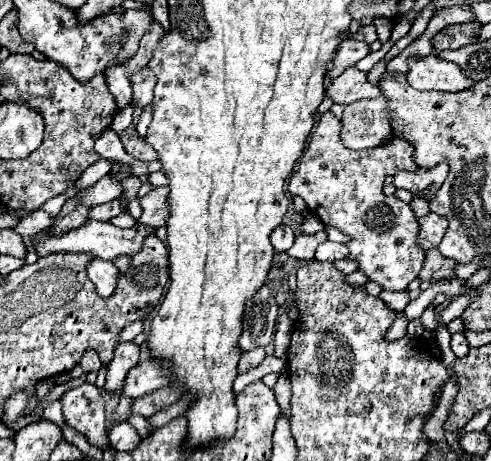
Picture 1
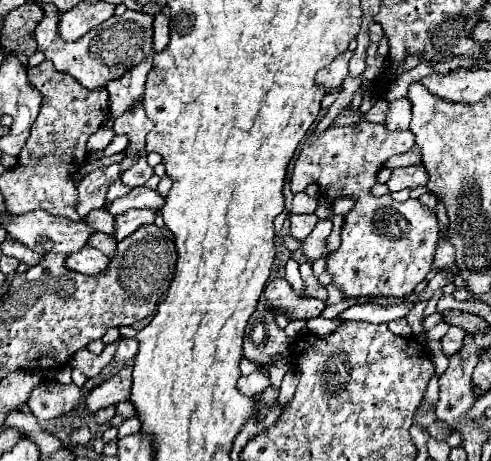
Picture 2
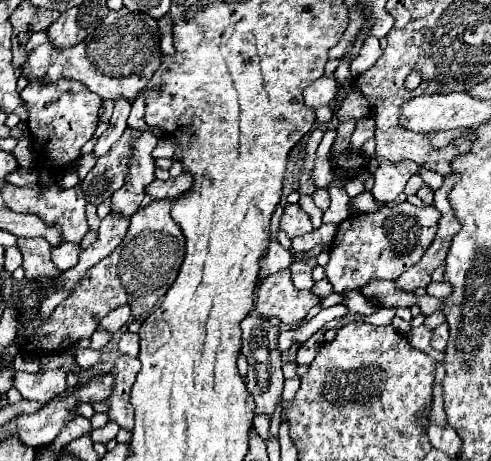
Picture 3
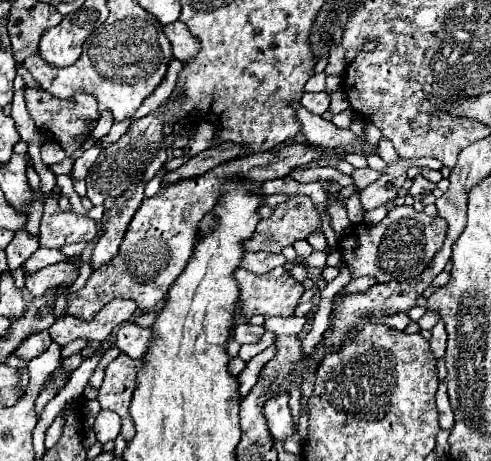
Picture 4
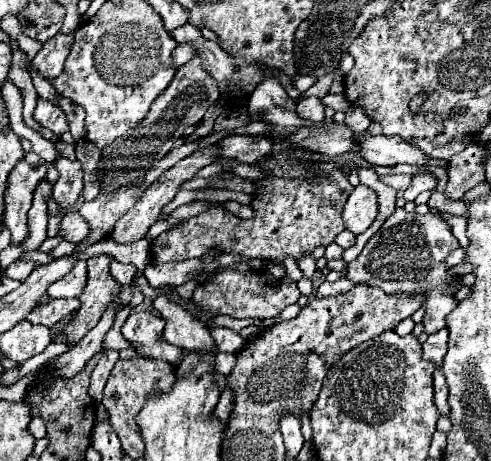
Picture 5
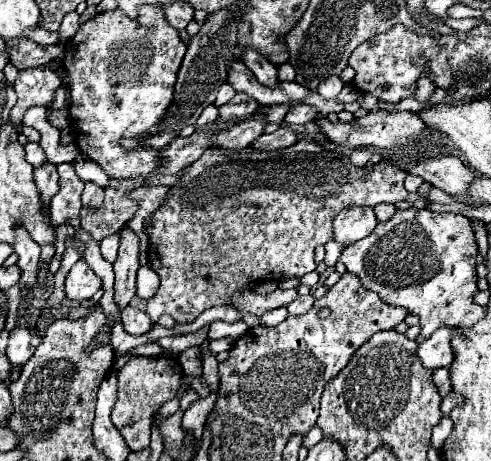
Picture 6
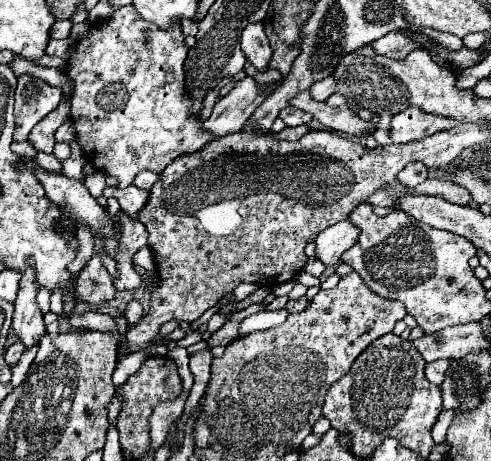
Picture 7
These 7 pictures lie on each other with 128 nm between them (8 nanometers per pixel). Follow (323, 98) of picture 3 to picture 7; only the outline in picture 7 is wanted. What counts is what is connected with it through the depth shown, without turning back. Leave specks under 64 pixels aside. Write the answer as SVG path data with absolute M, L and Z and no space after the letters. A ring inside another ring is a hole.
M286 106L280 112L280 118L286 122L286 126L300 126L300 124L308 124L312 120L312 114L304 112L304 110L298 110L294 106Z

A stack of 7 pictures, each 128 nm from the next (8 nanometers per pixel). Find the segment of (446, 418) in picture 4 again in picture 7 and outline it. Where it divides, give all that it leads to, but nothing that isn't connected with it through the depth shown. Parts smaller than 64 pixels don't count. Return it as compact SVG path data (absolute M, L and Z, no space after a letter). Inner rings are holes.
M448 360L428 362L428 364L426 364L426 378L428 378L432 384L442 384L444 374L446 374L446 368L448 368Z

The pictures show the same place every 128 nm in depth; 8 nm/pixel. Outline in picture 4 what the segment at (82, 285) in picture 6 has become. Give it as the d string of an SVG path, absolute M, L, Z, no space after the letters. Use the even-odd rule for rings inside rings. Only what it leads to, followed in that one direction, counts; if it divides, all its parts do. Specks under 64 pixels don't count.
M72 262L52 264L52 266L36 272L34 276L28 276L26 278L26 288L30 290L32 296L40 298L48 290L60 290L64 286L70 286L78 278L76 274L78 274L78 268Z

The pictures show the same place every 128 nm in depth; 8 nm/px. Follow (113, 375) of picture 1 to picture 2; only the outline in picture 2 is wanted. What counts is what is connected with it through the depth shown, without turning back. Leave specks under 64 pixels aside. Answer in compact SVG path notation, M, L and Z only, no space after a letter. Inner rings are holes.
M122 338L118 344L118 350L114 354L116 360L134 360L139 348L136 338Z

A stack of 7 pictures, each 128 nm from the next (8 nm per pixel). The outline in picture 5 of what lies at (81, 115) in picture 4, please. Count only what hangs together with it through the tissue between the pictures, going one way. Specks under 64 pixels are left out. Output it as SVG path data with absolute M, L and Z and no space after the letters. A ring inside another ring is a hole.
M38 100L38 106L34 110L34 118L48 130L56 132L58 136L62 136L66 130L68 130L68 120L66 120L66 114L60 106L54 106L50 102L44 102L44 100Z

